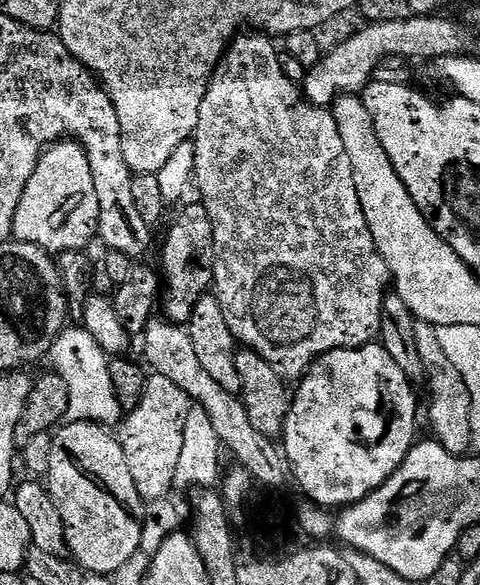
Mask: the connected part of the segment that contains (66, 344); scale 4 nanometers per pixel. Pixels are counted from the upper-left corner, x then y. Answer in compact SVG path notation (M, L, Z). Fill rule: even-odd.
M82 326L65 327L52 347L50 357L50 364L56 367L55 375L64 383L69 405L75 411L77 408L84 415L81 417L85 421L101 426L119 425L120 414L122 415L119 394L111 380L109 361L110 357Z

